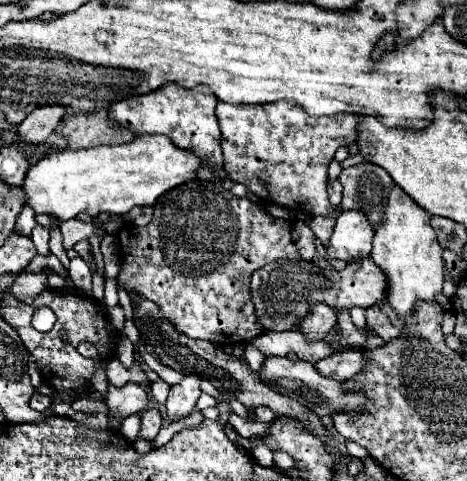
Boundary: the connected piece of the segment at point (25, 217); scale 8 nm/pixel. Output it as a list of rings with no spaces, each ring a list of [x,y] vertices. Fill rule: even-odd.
[[[24,206],[24,212],[16,218],[16,228],[14,230],[20,236],[28,236],[34,226],[36,226],[36,214],[30,206]]]

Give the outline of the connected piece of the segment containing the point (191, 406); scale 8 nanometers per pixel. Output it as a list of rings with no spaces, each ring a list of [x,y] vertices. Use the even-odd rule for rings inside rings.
[[[188,374],[180,384],[170,386],[166,414],[172,420],[180,420],[190,416],[196,410],[196,402],[200,398],[200,376]]]

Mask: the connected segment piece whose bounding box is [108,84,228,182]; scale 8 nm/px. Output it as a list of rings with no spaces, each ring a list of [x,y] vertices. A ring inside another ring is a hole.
[[[166,84],[150,94],[134,96],[122,102],[116,102],[108,110],[108,118],[112,124],[118,124],[130,130],[134,136],[138,134],[164,134],[178,148],[190,150],[202,160],[202,168],[198,172],[200,180],[206,182],[224,182],[228,180],[222,164],[222,148],[220,148],[220,126],[214,114],[216,96],[214,94],[196,94],[194,90],[186,90],[178,84]]]

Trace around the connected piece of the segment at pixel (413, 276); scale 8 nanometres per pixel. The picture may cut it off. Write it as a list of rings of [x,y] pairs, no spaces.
[[[394,186],[388,198],[386,218],[376,228],[370,258],[386,274],[386,302],[398,316],[408,316],[422,300],[436,302],[444,284],[442,248],[430,226],[430,214],[424,212],[402,188]]]

